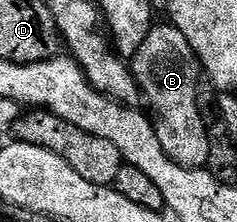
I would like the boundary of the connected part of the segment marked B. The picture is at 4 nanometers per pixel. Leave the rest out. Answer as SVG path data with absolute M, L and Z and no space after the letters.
M169 22L155 23L144 42L140 42L140 50L136 50L132 58L132 71L145 103L154 107L152 116L167 154L185 168L206 168L212 160L209 152L208 120L202 117L202 108L198 105L198 79L203 79L204 69L198 62L198 55L192 50L190 40L184 38L184 34L180 34L180 30Z

